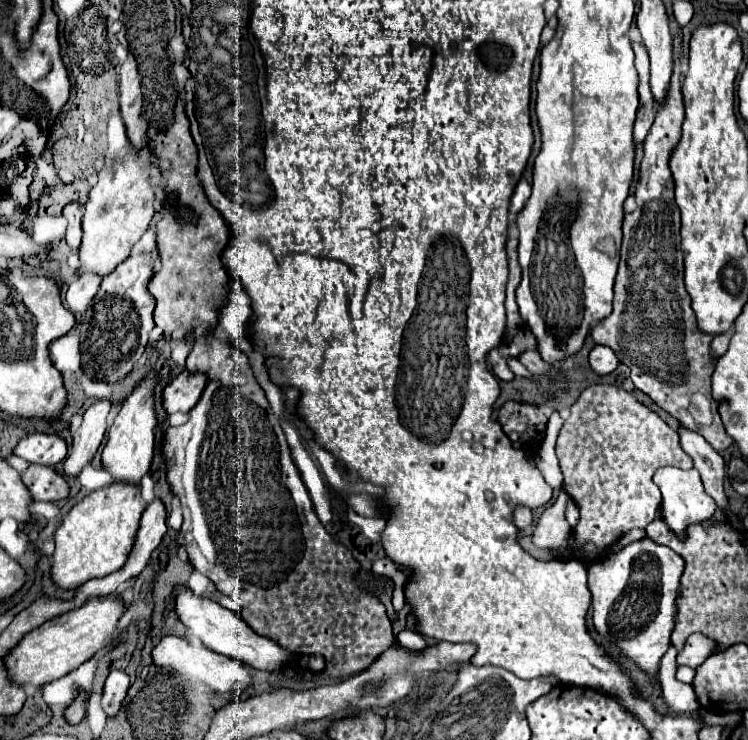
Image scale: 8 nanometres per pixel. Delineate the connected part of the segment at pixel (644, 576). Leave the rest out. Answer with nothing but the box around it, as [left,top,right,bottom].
[588,537,684,675]

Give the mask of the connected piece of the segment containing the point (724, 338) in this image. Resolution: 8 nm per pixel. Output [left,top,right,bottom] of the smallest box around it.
[712,333,730,357]

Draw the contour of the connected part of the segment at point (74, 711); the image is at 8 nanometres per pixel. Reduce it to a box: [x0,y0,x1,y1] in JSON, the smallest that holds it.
[66,693,86,723]

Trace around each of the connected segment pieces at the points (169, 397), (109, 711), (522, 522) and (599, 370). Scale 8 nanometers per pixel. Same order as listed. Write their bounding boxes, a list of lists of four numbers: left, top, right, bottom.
[[164,373,206,415],[102,671,130,717],[514,507,532,529],[590,345,618,375]]

